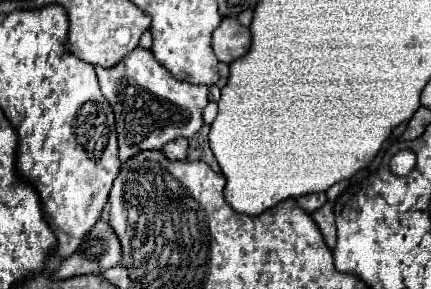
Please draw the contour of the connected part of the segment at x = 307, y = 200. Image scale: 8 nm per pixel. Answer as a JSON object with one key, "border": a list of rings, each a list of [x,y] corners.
{"border":[[[320,193],[320,195],[304,195],[300,199],[296,199],[300,207],[304,207],[304,211],[312,213],[316,209],[320,209],[324,203],[326,203],[326,193]]]}

